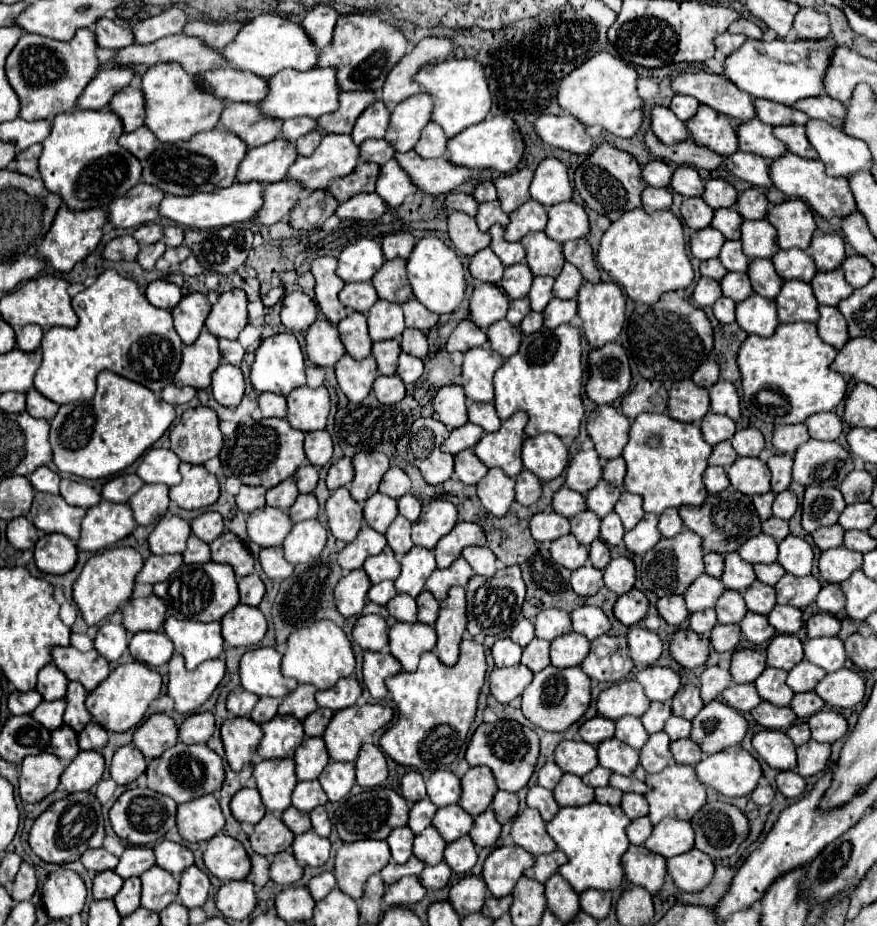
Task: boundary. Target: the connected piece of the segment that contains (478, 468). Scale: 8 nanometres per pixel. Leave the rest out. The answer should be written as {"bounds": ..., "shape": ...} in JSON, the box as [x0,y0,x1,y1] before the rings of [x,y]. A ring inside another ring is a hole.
{"bounds":[455,450,487,484],"shape":[[[463,450],[455,456],[455,476],[463,484],[477,484],[487,474],[487,466],[475,456],[473,450]]]}

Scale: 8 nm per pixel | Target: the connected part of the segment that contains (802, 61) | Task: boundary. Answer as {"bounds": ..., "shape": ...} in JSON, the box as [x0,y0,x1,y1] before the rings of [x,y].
{"bounds":[723,38,837,106],"shape":[[[775,38],[771,42],[765,40],[747,40],[739,50],[729,54],[723,62],[723,74],[739,88],[751,94],[753,98],[767,98],[773,102],[781,102],[785,106],[793,106],[797,98],[809,98],[823,92],[821,76],[825,76],[825,68],[829,64],[829,52],[837,44],[825,40],[795,40],[785,42]]]}

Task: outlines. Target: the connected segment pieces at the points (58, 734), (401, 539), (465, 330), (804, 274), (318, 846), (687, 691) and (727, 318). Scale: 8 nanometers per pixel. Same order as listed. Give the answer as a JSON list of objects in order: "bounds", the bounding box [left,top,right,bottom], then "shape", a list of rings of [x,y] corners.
[{"bounds":[51,726,79,764],"shape":[[[61,726],[51,734],[51,748],[53,754],[57,754],[65,764],[69,764],[79,754],[77,744],[77,732],[69,726]]]},{"bounds":[385,516,413,558],"shape":[[[397,516],[393,520],[393,524],[385,532],[385,536],[387,536],[389,546],[393,548],[393,552],[399,558],[413,548],[413,542],[411,542],[411,522],[407,518],[403,518],[403,516]]]},{"bounds":[447,320,489,352],"shape":[[[461,320],[447,340],[447,352],[455,352],[455,350],[467,352],[475,346],[485,346],[487,340],[489,340],[487,334],[477,324],[473,324],[471,320]]]},{"bounds":[771,248,817,282],"shape":[[[799,248],[779,250],[777,256],[773,256],[771,260],[775,264],[777,274],[783,280],[803,280],[803,282],[811,282],[811,278],[817,274],[817,268],[815,268],[813,258],[807,256]]]},{"bounds":[291,830,331,866],"shape":[[[313,830],[295,836],[295,842],[291,846],[295,858],[301,864],[307,866],[323,866],[329,860],[329,852],[331,852],[331,842],[329,838],[321,838],[317,836]]]},{"bounds":[673,686,703,720],"shape":[[[685,686],[673,698],[673,714],[681,716],[685,720],[693,720],[701,708],[703,708],[703,700],[699,696],[697,686]]]},{"bounds":[713,296,735,324],"shape":[[[721,296],[721,300],[717,300],[717,304],[713,304],[713,314],[723,324],[735,322],[735,302],[731,298]]]}]

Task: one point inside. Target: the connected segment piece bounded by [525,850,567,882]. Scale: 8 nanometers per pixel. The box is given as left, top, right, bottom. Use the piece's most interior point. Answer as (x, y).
(547, 864)

